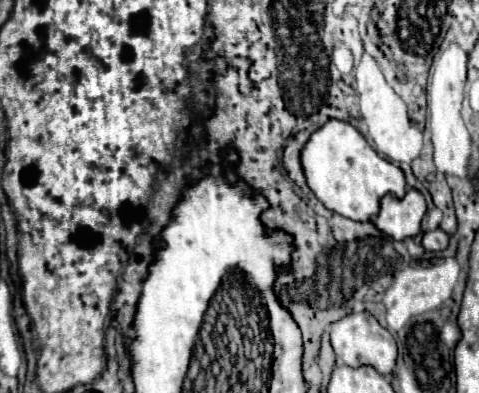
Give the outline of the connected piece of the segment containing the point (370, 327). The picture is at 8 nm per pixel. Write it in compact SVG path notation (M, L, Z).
M349 314L331 326L331 346L335 354L343 360L343 364L351 368L359 366L373 366L379 374L387 376L393 374L395 360L397 360L397 344L395 338L369 314Z

